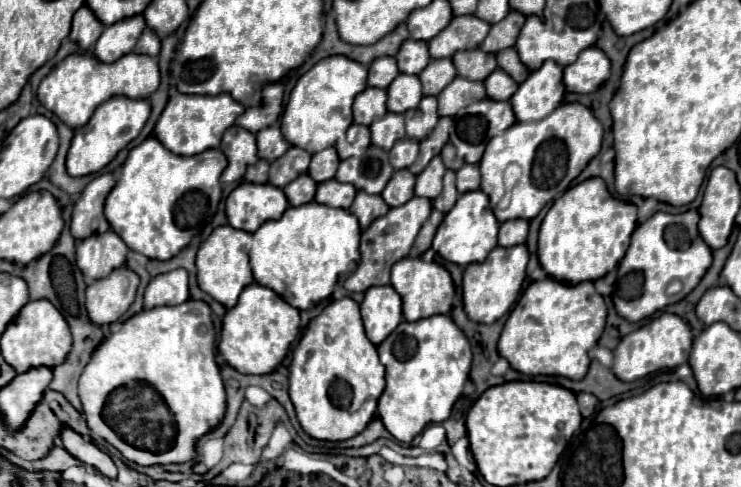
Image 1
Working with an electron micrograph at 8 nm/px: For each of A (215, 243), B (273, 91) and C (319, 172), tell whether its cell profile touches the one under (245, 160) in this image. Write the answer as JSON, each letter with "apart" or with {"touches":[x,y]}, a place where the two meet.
{"A":"apart","B":{"touches":[245,129]},"C":"apart"}

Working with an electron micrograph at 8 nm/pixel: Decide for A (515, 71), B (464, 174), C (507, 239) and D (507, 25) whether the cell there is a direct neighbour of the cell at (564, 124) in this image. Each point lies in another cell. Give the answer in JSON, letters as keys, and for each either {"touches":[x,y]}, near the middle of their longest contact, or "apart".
{"A":"apart","B":{"touches":[480,175]},"C":{"touches":[514,219]},"D":"apart"}

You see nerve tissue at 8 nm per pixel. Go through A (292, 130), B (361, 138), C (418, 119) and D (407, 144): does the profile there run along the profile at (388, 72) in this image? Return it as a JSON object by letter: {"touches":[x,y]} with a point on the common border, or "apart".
{"A":{"touches":[366,77]},"B":"apart","C":"apart","D":"apart"}

